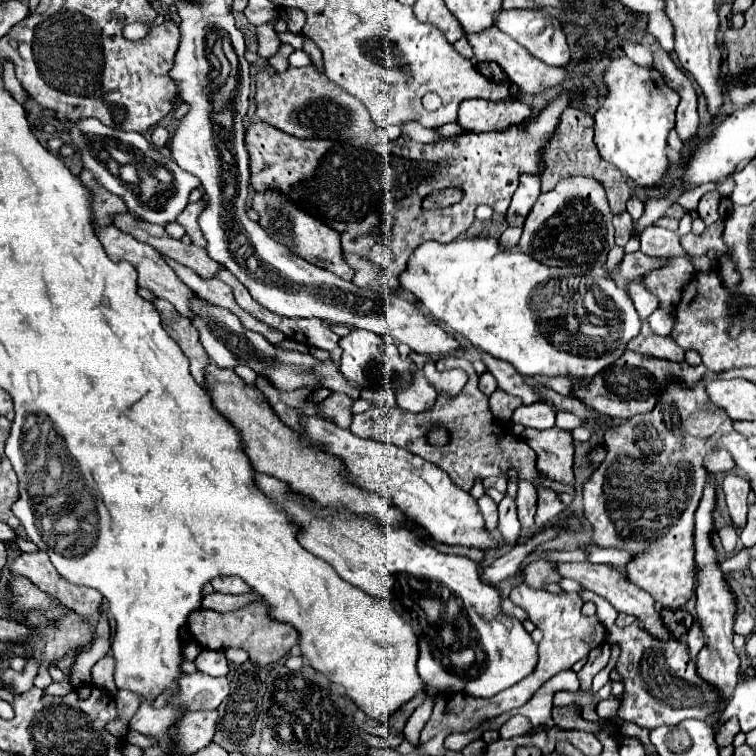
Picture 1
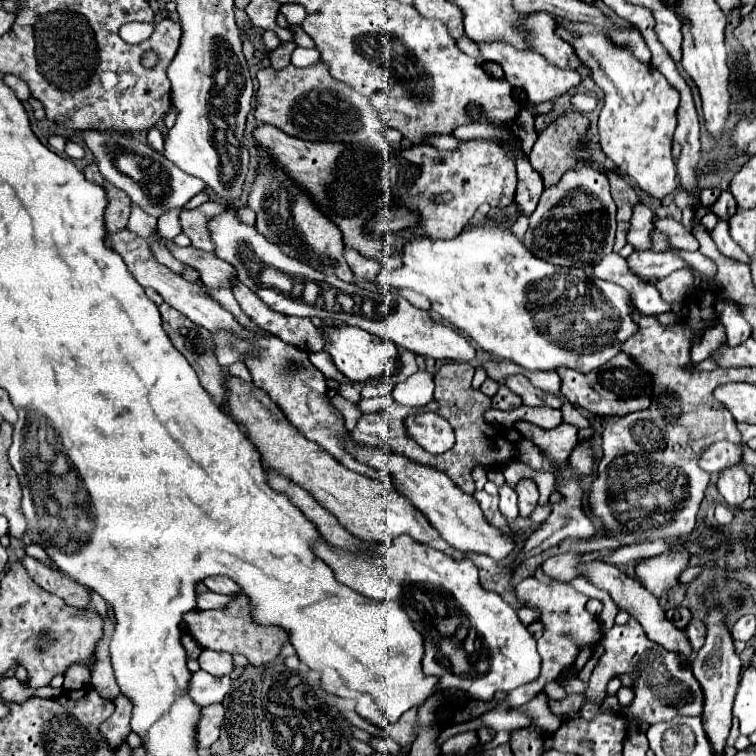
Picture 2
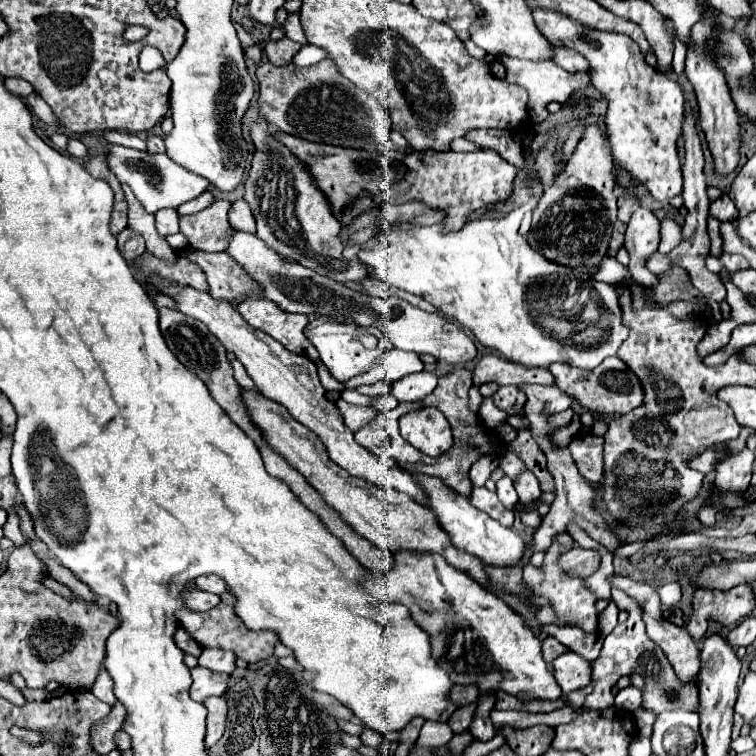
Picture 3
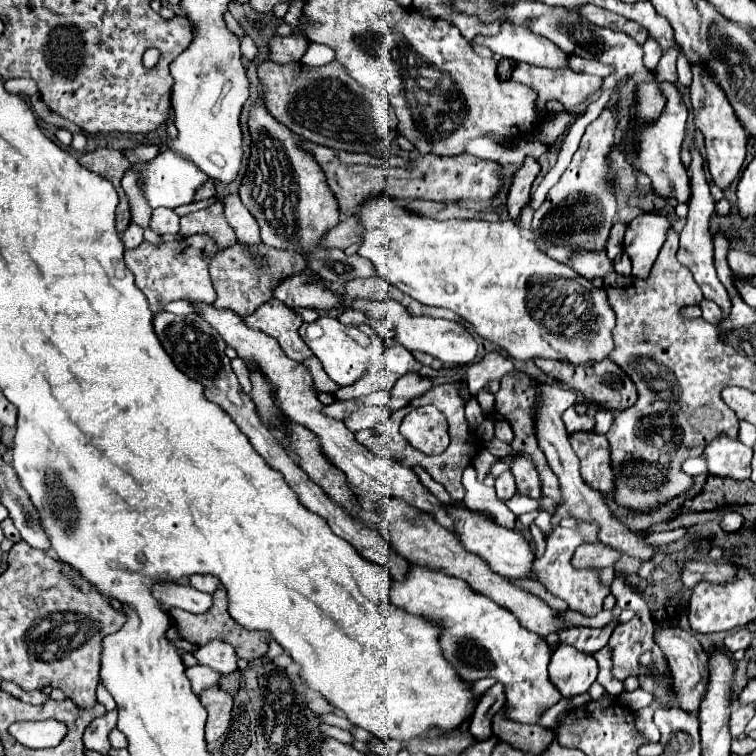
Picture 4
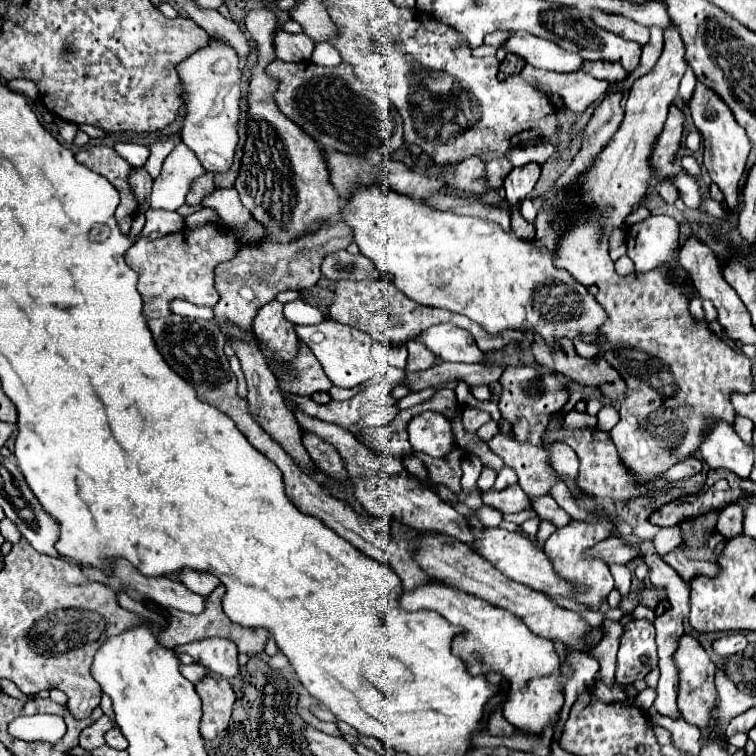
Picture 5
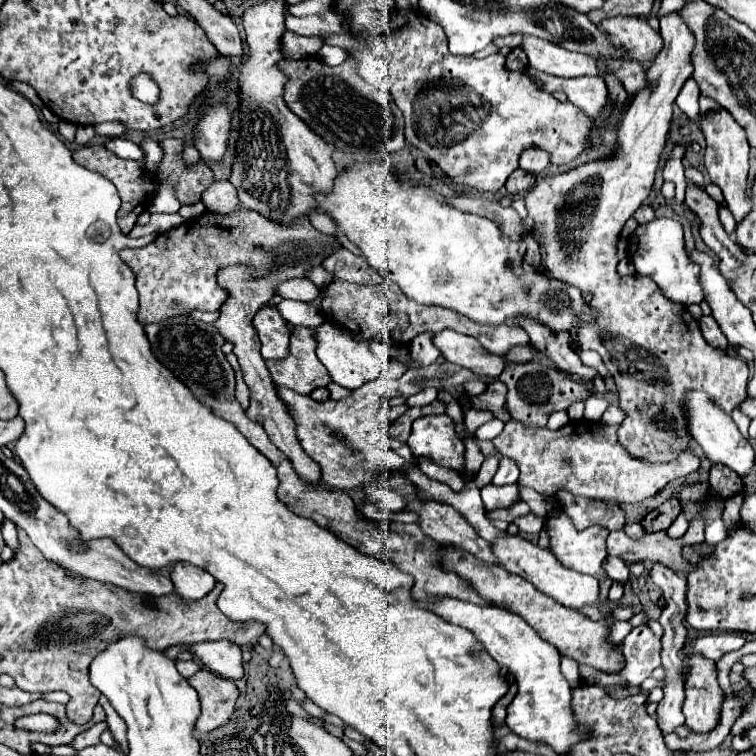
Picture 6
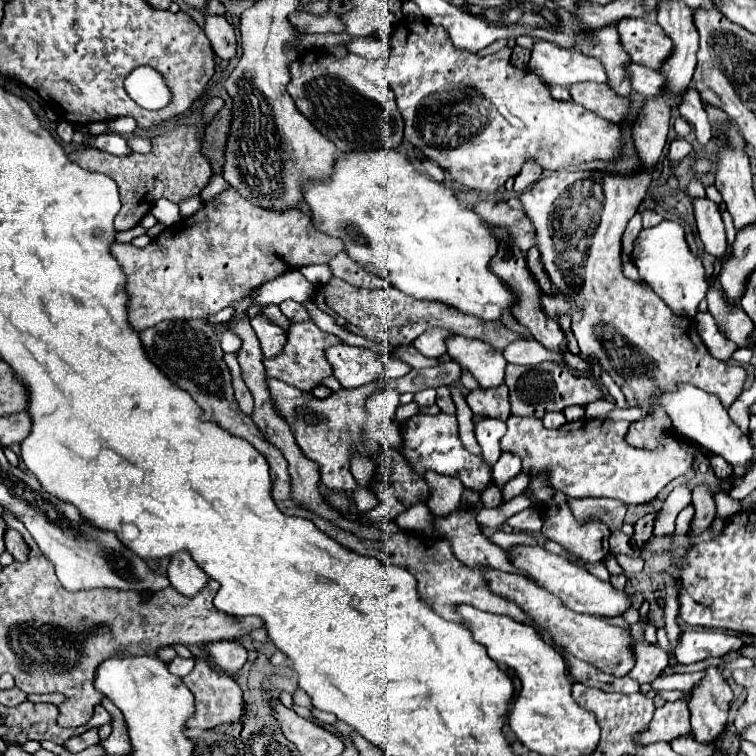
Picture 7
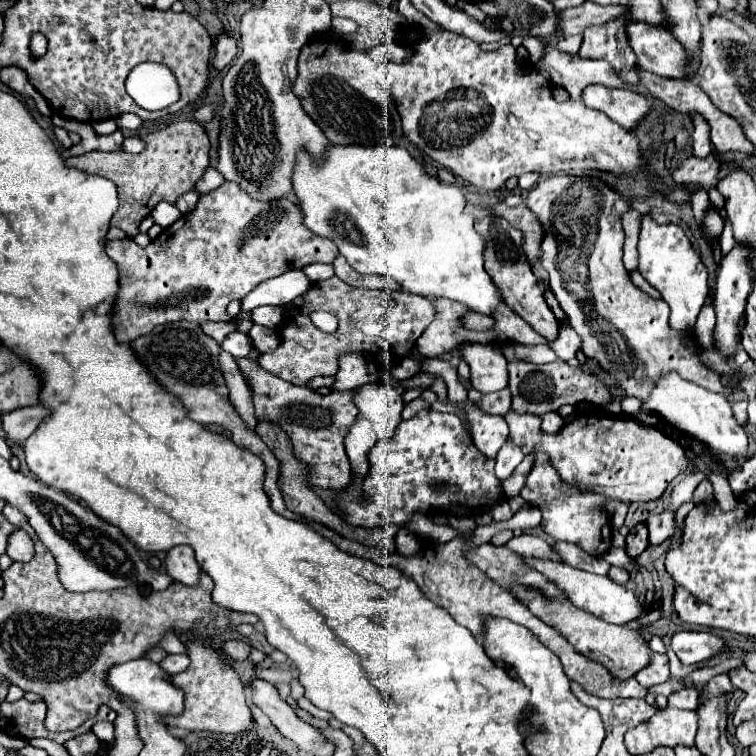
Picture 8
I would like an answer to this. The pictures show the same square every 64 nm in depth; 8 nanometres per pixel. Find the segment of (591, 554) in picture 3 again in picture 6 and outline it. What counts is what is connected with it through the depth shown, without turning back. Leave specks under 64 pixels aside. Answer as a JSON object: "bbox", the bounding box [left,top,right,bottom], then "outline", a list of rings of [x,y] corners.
{"bbox":[606,530,694,574],"outline":[[[618,530],[618,532],[610,532],[606,544],[608,544],[608,554],[620,556],[622,560],[630,560],[630,562],[652,560],[652,562],[666,564],[676,572],[684,572],[684,574],[694,570],[694,566],[686,564],[680,558],[680,546],[676,544],[676,538],[668,536],[666,530],[646,534],[638,540],[628,538],[624,530]]]}

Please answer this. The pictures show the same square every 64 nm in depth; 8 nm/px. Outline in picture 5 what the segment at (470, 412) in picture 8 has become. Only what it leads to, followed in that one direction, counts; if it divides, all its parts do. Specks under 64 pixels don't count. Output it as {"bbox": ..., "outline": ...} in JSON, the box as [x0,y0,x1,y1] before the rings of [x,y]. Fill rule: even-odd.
{"bbox":[476,420,500,490],"outline":[[[490,420],[490,422],[486,422],[484,426],[480,426],[476,434],[478,434],[480,438],[494,438],[498,432],[500,432],[500,422]],[[484,466],[476,484],[478,484],[480,490],[488,490],[488,488],[494,486],[494,480],[496,480],[496,470],[490,468],[490,466]]]}

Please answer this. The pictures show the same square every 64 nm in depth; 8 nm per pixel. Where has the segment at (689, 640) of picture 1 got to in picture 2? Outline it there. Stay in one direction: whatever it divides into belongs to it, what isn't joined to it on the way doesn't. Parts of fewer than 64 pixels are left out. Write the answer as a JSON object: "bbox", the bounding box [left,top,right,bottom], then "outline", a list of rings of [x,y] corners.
{"bbox":[686,620,704,650],"outline":[[[692,620],[686,626],[686,634],[688,634],[688,640],[690,640],[690,644],[692,644],[694,650],[698,650],[704,644],[704,628],[702,620]]]}

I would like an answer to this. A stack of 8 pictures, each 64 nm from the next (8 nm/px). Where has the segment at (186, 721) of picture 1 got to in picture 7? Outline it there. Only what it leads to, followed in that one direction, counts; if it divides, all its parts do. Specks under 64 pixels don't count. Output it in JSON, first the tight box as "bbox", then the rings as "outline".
{"bbox":[182,656,246,730],"outline":[[[206,656],[194,658],[194,670],[182,678],[182,682],[192,690],[194,694],[194,714],[188,720],[186,728],[200,728],[200,730],[210,730],[216,726],[228,726],[240,722],[240,718],[246,714],[244,712],[244,700],[242,700],[242,690],[236,684],[232,676],[226,672],[214,668]]]}

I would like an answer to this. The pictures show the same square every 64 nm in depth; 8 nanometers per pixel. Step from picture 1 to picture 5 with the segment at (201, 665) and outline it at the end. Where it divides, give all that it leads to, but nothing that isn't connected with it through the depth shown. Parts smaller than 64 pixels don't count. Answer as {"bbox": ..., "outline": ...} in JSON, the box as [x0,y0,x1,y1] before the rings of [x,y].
{"bbox":[174,638,240,678],"outline":[[[210,638],[210,640],[198,640],[194,644],[184,644],[174,648],[176,656],[190,654],[198,664],[206,666],[212,674],[234,678],[240,674],[238,666],[238,648],[230,640]]]}

